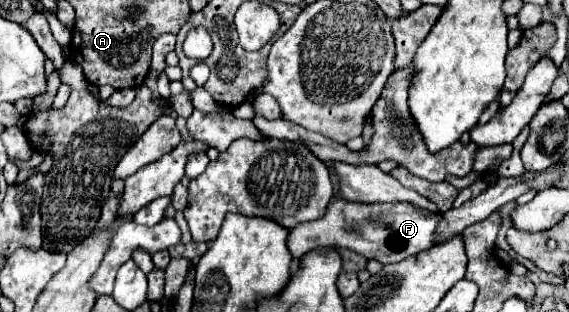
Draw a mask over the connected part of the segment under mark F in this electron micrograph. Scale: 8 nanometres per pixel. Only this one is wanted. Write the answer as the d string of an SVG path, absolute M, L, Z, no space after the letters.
M336 198L328 204L322 218L298 224L290 230L288 248L294 258L300 258L314 248L350 248L368 260L390 264L432 248L436 244L440 220L440 212L424 212L424 208L412 208L412 204L352 204Z

